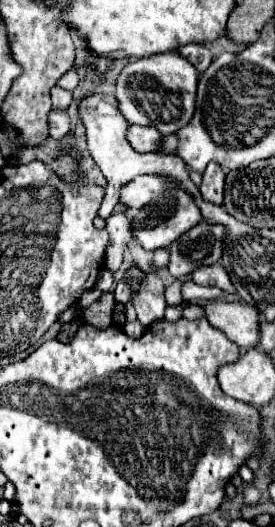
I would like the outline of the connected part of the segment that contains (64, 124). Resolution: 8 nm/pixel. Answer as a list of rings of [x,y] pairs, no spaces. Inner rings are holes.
[[[50,112],[48,116],[48,128],[50,128],[50,138],[62,140],[70,132],[70,118],[66,112]]]

